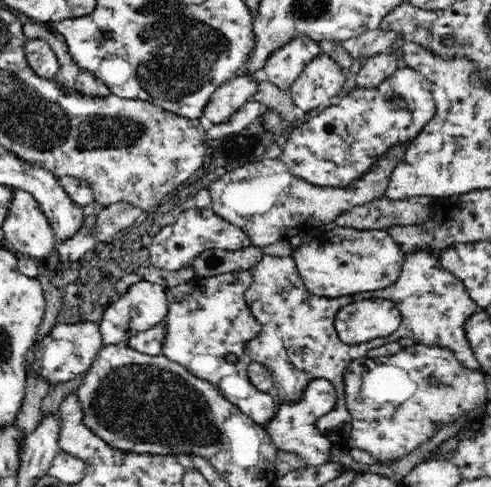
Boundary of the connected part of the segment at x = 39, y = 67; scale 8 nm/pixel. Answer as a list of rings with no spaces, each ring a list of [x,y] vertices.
[[[42,38],[27,40],[24,51],[30,68],[40,78],[55,78],[59,69],[58,58],[46,40]]]

